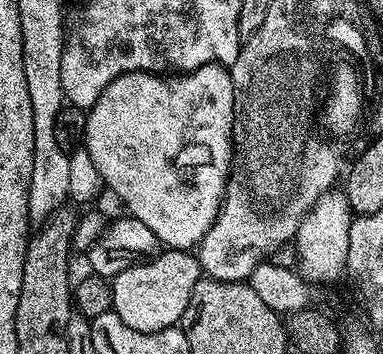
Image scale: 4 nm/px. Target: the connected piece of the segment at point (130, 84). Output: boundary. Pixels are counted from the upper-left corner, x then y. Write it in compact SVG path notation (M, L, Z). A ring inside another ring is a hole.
M208 64L196 71L187 73L160 74L151 71L135 71L126 73L110 83L102 93L102 97L90 108L86 114L86 133L83 146L88 149L94 165L100 170L103 186L112 190L118 198L124 202L124 207L129 216L142 225L148 226L158 238L161 244L169 248L187 251L199 244L200 238L210 229L210 225L216 220L220 211L220 200L224 198L224 187L228 183L228 168L232 162L232 106L234 105L234 85L232 76L223 66Z

